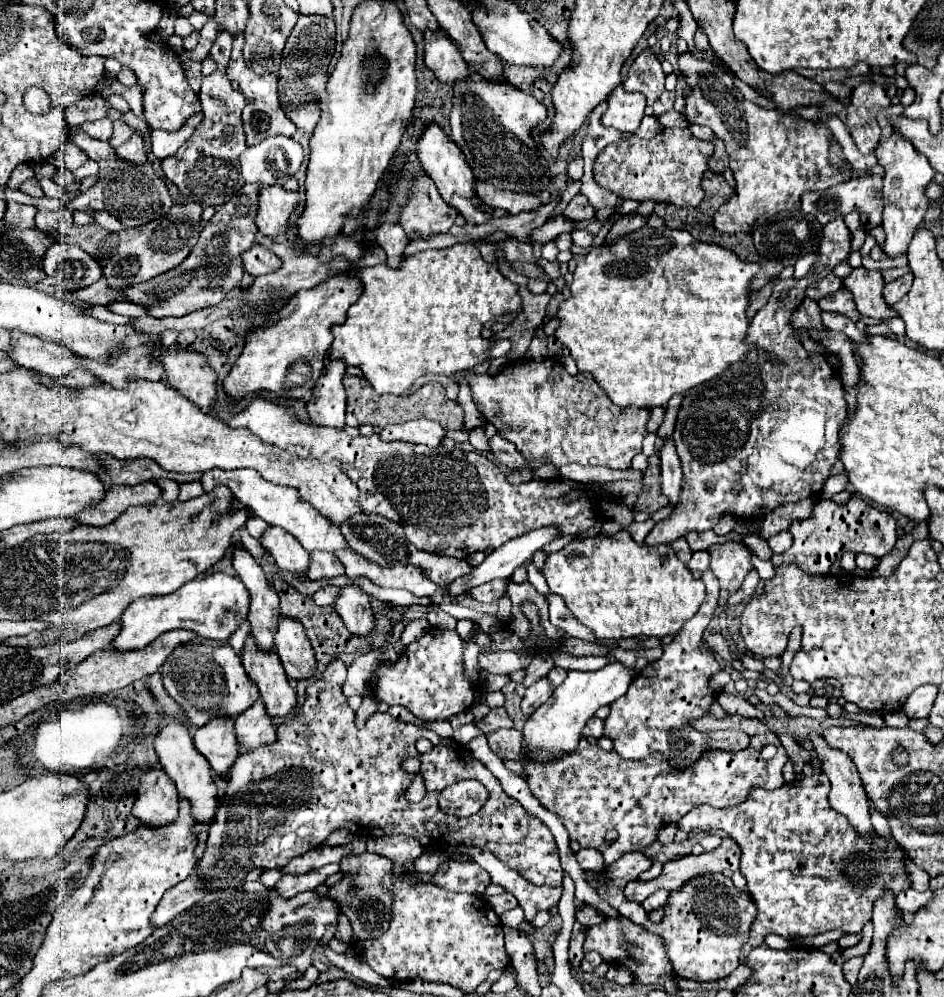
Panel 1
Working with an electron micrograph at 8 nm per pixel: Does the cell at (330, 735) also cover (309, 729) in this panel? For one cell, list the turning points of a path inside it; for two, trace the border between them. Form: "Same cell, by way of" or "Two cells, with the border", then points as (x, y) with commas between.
Same cell, by way of (319, 727)

